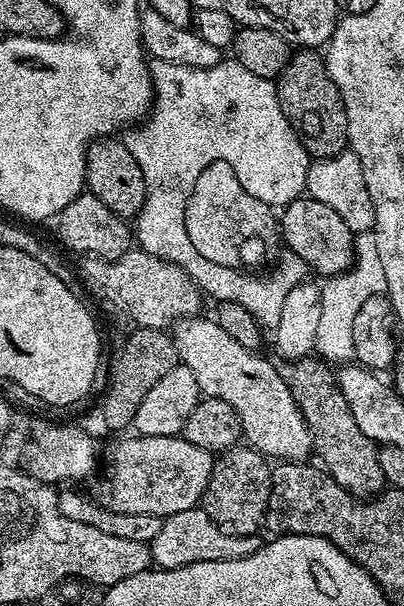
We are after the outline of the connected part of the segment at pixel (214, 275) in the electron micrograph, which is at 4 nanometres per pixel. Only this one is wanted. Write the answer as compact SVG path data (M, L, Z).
M222 59L209 69L156 61L151 66L151 71L154 104L146 121L148 126L138 130L126 141L128 150L134 155L134 159L138 159L138 167L142 167L142 175L148 184L144 208L134 221L135 244L150 255L163 257L165 261L173 261L180 266L200 289L201 294L208 296L209 293L213 302L242 303L246 311L257 314L259 308L254 301L260 297L260 293L250 283L249 274L244 274L244 271L229 271L220 265L209 265L206 259L202 259L202 255L198 255L198 251L194 251L194 243L190 243L186 235L184 208L198 175L202 175L202 171L215 161L230 163L242 187L246 187L246 191L250 191L254 199L262 199L262 203L273 207L289 205L305 192L310 154L297 130L288 124L288 117L278 103L275 84L267 77L254 75L254 71L246 71L241 61Z

